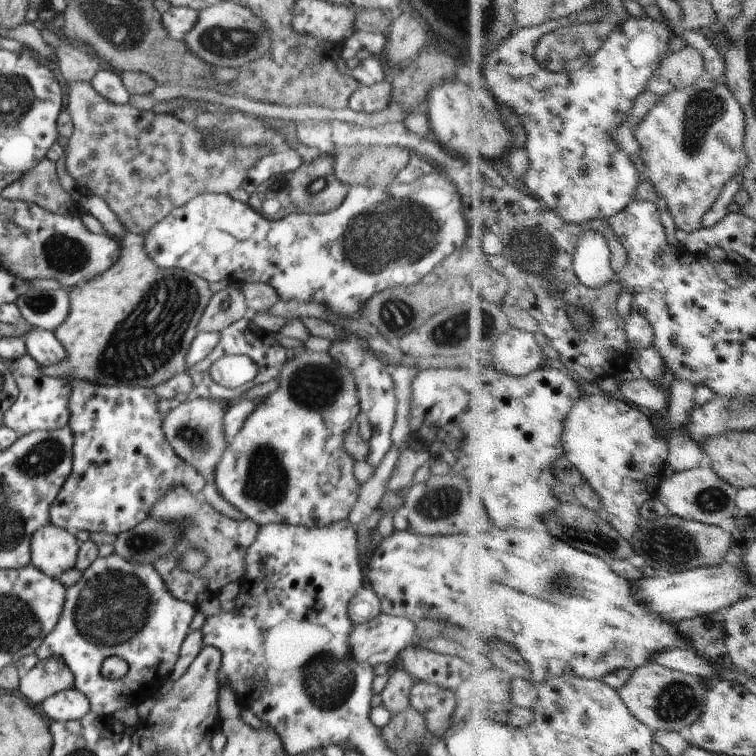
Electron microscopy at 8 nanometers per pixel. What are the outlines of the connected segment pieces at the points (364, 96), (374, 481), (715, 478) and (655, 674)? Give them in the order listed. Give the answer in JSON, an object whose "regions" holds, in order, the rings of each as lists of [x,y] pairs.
{"regions":[[[[385,80],[372,87],[360,86],[350,96],[348,107],[356,112],[368,114],[385,110],[391,99],[391,84]]],[[[394,446],[387,452],[382,463],[376,467],[374,476],[366,483],[361,484],[361,490],[354,508],[349,515],[349,522],[357,528],[366,518],[369,518],[378,509],[387,488],[389,478],[397,464],[399,452]]],[[[700,466],[666,478],[660,488],[657,499],[668,506],[671,515],[677,515],[689,520],[698,520],[710,525],[719,525],[724,520],[736,519],[738,511],[737,497],[739,489],[733,483],[727,482],[714,468]]],[[[650,663],[635,671],[629,684],[620,689],[630,711],[652,731],[677,731],[682,733],[692,727],[706,711],[711,686],[697,675],[690,675],[662,664]]]]}

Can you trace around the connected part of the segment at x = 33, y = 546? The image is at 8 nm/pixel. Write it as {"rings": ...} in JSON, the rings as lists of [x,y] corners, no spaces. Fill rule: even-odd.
{"rings":[[[51,523],[42,526],[34,532],[30,542],[31,564],[43,574],[57,579],[62,572],[74,568],[79,552],[80,542],[64,528]]]}

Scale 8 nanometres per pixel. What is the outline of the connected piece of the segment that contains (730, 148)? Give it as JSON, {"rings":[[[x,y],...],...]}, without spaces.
{"rings":[[[708,76],[696,85],[664,97],[636,128],[634,135],[642,146],[639,155],[648,163],[649,180],[654,182],[657,193],[666,198],[677,228],[688,234],[703,228],[702,220],[718,202],[724,184],[733,180],[736,174],[743,173],[750,163],[745,148],[746,134],[747,115],[740,100],[728,85],[715,82]]]}

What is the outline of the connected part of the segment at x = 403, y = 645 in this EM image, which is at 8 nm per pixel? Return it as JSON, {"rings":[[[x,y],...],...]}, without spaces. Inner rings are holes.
{"rings":[[[381,613],[370,622],[353,627],[349,648],[357,662],[365,661],[372,667],[378,664],[394,666],[401,654],[416,641],[418,625],[406,617]]]}

